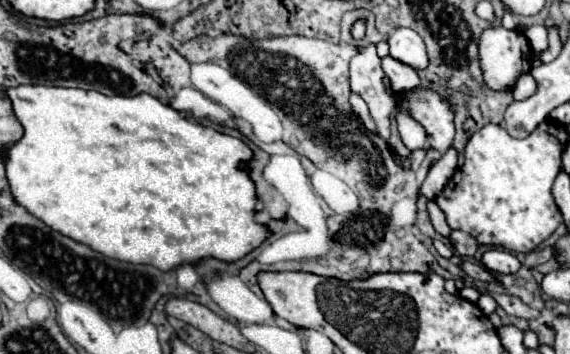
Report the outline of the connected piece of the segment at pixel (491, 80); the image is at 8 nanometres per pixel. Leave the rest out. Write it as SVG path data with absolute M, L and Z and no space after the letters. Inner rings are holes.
M501 26L489 28L481 34L479 40L479 60L485 76L485 84L493 90L511 90L515 80L531 70L531 56L533 50L525 38L523 32L517 30L505 30Z

